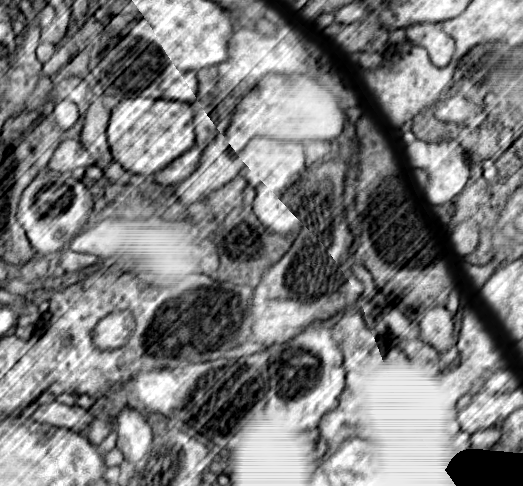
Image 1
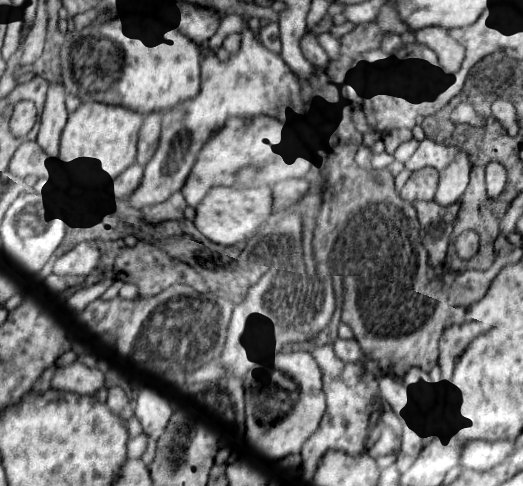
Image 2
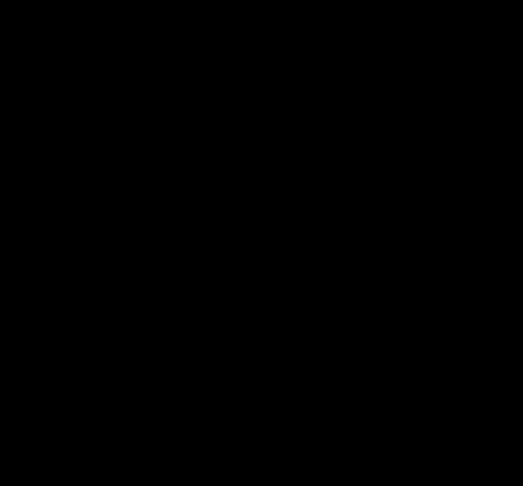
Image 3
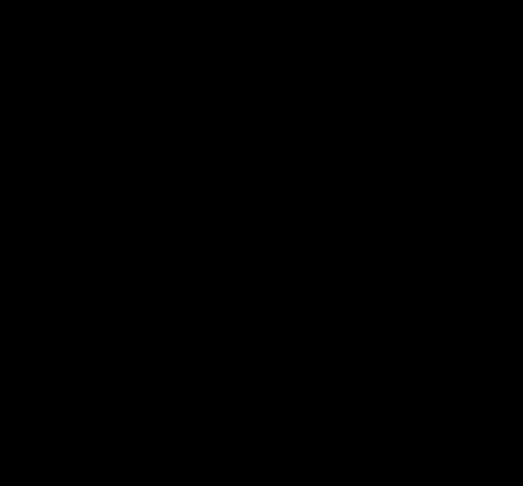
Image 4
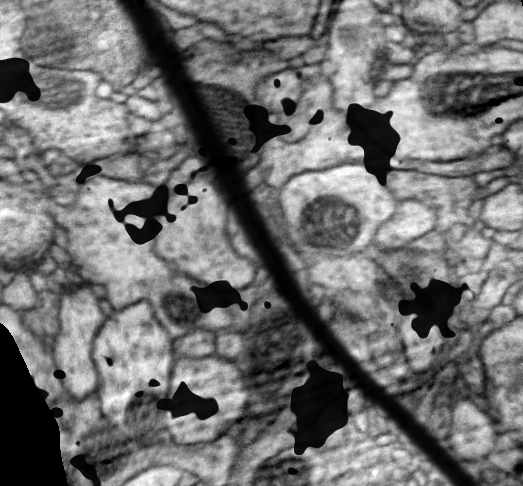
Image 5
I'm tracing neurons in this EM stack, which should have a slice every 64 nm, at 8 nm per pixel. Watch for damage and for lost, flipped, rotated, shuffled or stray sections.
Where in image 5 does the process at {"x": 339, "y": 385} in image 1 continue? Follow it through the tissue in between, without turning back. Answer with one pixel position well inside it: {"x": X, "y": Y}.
{"x": 331, "y": 212}

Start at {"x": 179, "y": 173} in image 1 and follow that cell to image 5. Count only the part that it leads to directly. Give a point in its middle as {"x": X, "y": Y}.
{"x": 229, "y": 341}

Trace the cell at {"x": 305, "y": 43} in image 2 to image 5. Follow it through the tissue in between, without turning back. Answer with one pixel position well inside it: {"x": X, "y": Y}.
{"x": 64, "y": 191}

